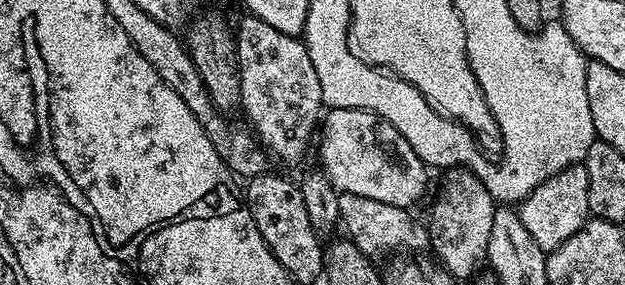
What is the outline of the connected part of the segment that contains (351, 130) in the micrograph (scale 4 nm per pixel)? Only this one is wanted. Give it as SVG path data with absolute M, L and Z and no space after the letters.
M330 108L324 113L323 128L325 133L321 136L321 164L325 177L332 182L338 193L350 192L359 194L361 198L375 198L375 202L387 202L387 206L399 206L412 209L413 203L425 192L429 184L430 169L411 150L411 142L374 112L364 112L358 108Z

